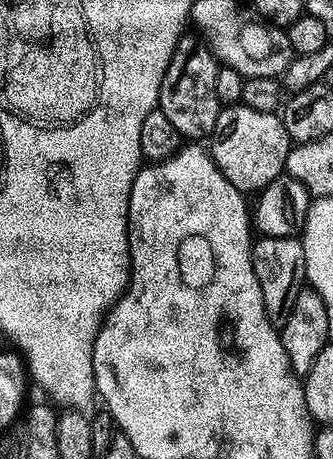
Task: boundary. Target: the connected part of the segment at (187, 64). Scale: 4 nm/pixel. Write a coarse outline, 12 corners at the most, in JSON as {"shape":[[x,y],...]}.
{"shape":[[183,34],[157,110],[186,141],[216,129],[219,62]]}

